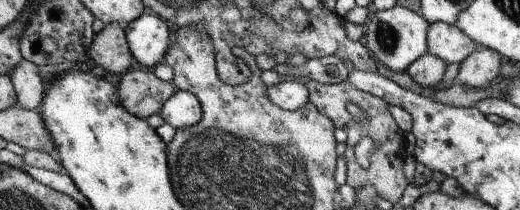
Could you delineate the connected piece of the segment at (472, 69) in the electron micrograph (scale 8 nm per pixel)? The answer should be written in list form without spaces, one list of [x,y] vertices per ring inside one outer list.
[[[480,47],[459,64],[456,81],[469,88],[487,88],[500,79],[501,58],[497,52]]]

